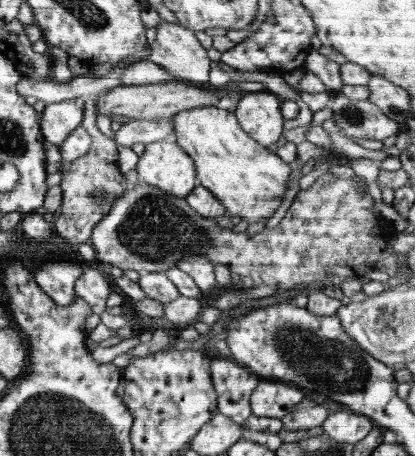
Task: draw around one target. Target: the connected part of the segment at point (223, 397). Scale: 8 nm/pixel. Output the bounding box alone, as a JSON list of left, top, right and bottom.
[210,356,261,425]

